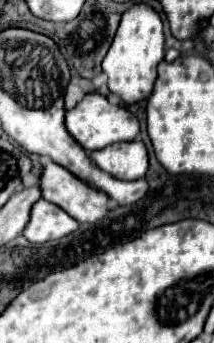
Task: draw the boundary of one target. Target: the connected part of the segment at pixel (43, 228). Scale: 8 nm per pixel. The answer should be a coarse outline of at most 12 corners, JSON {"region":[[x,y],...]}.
{"region":[[39,199],[23,235],[31,243],[61,239],[79,223]]}

